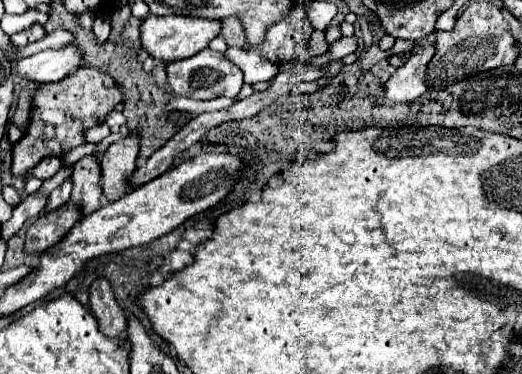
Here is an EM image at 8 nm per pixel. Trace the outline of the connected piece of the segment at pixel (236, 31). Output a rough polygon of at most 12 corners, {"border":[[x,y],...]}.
{"border":[[224,19],[220,37],[228,45],[248,47],[238,19]]}

